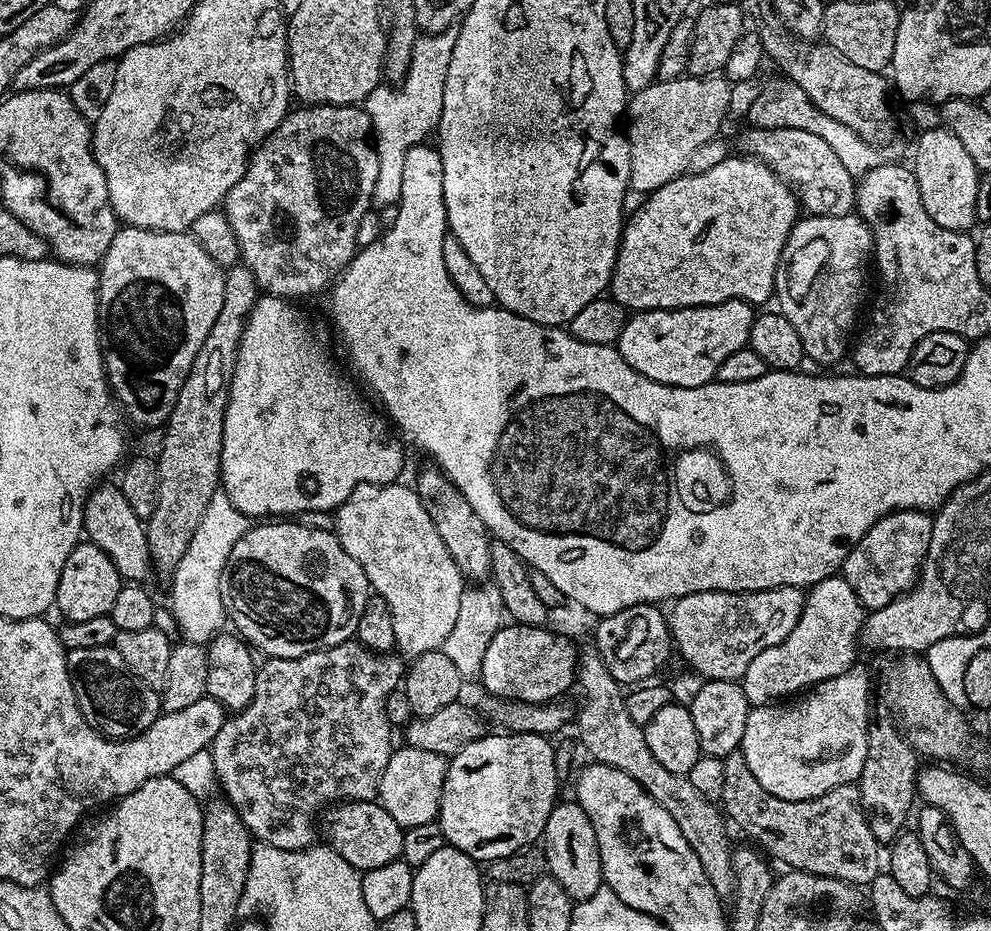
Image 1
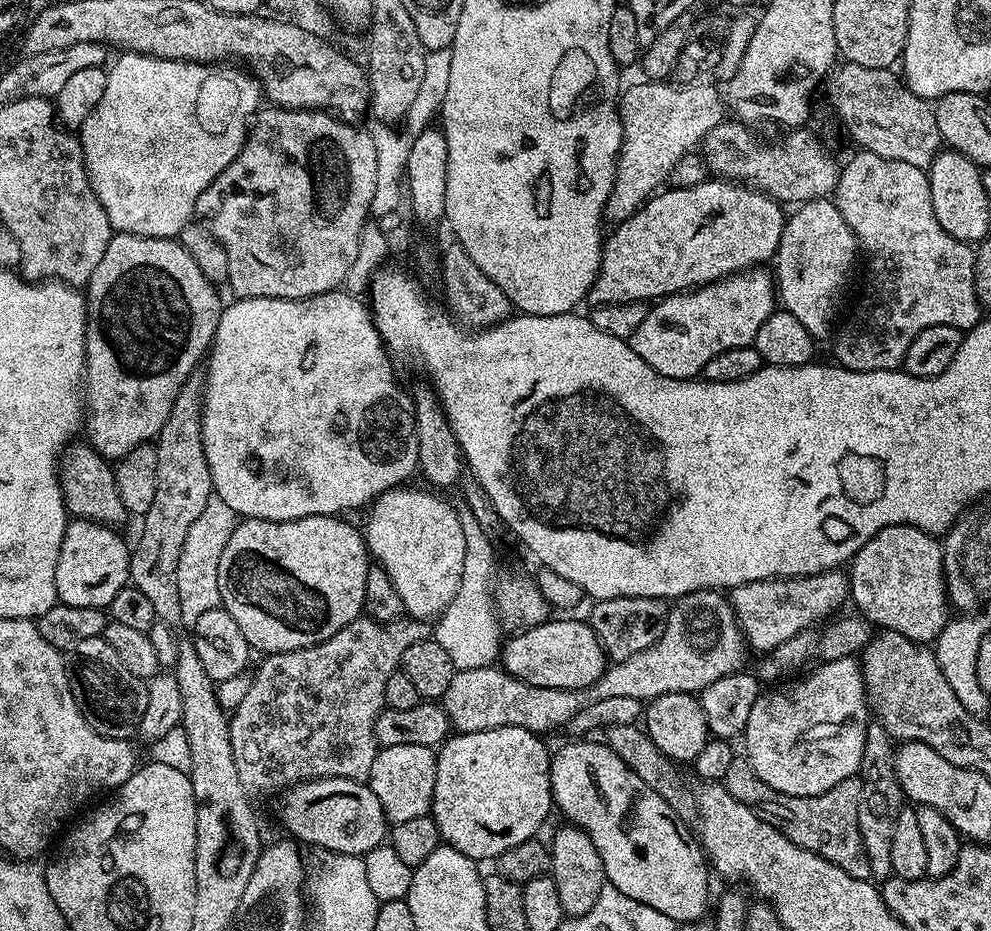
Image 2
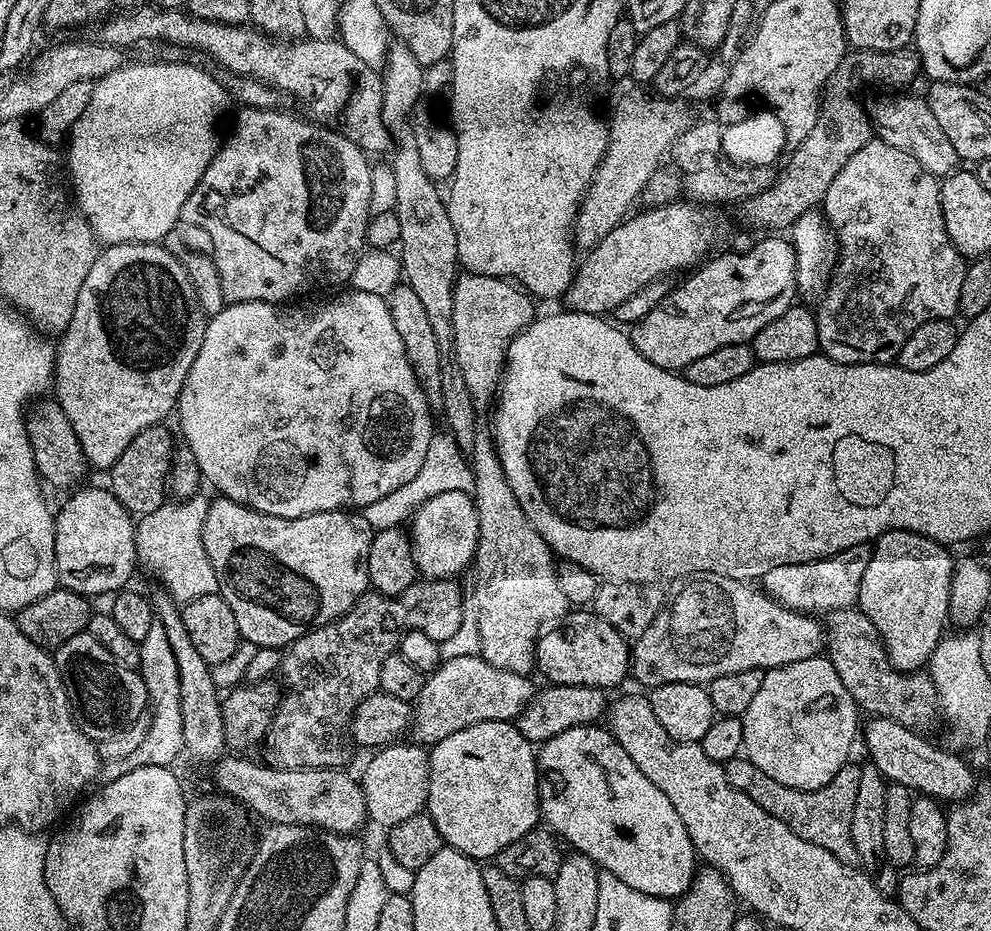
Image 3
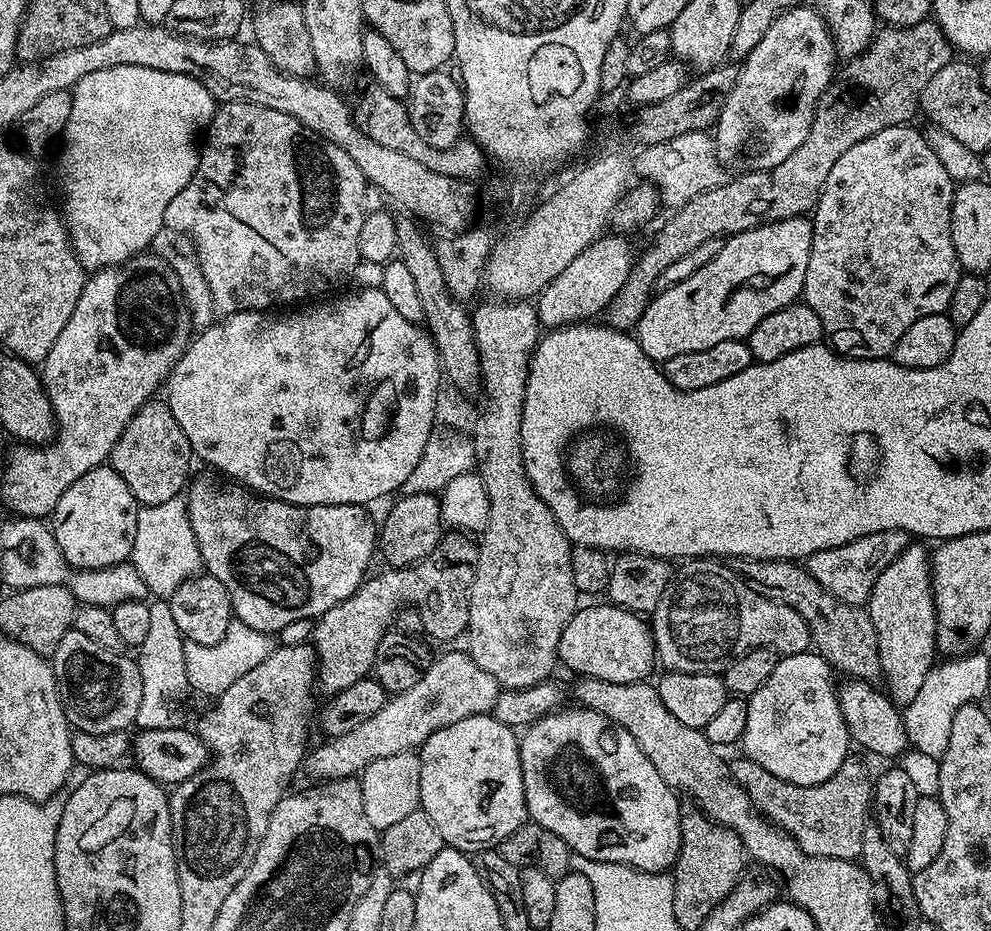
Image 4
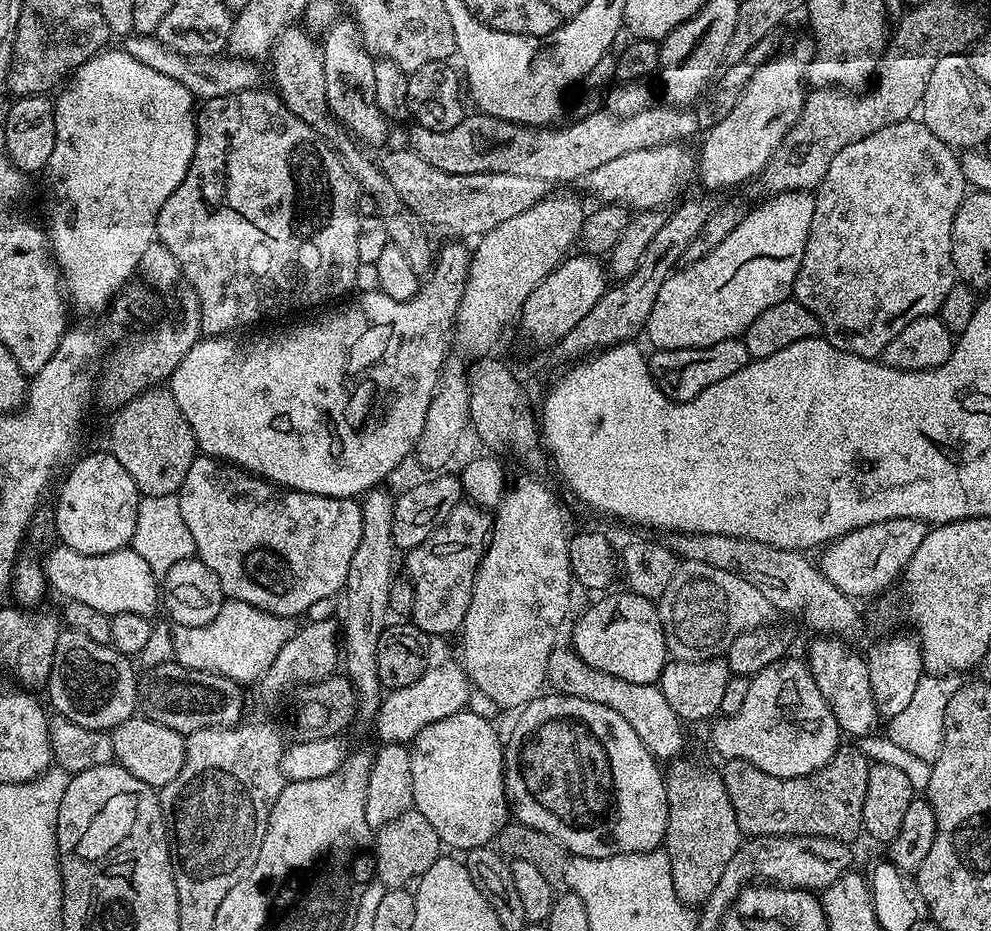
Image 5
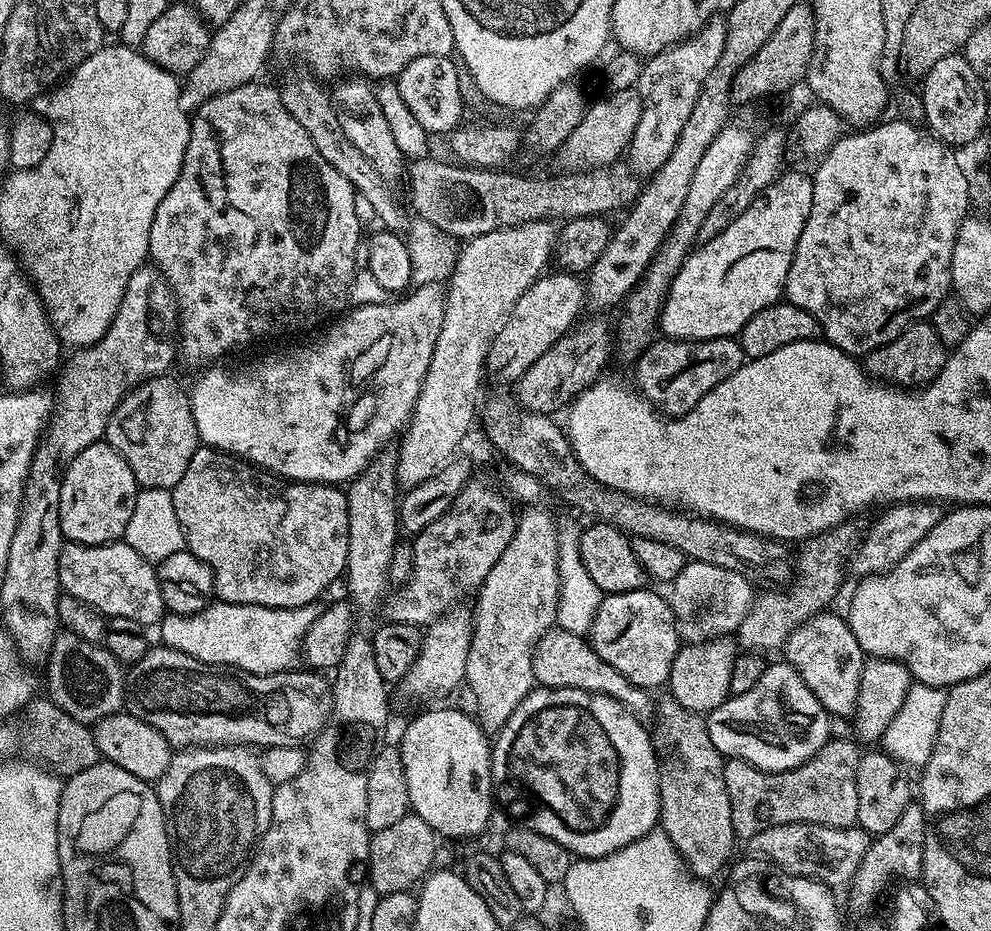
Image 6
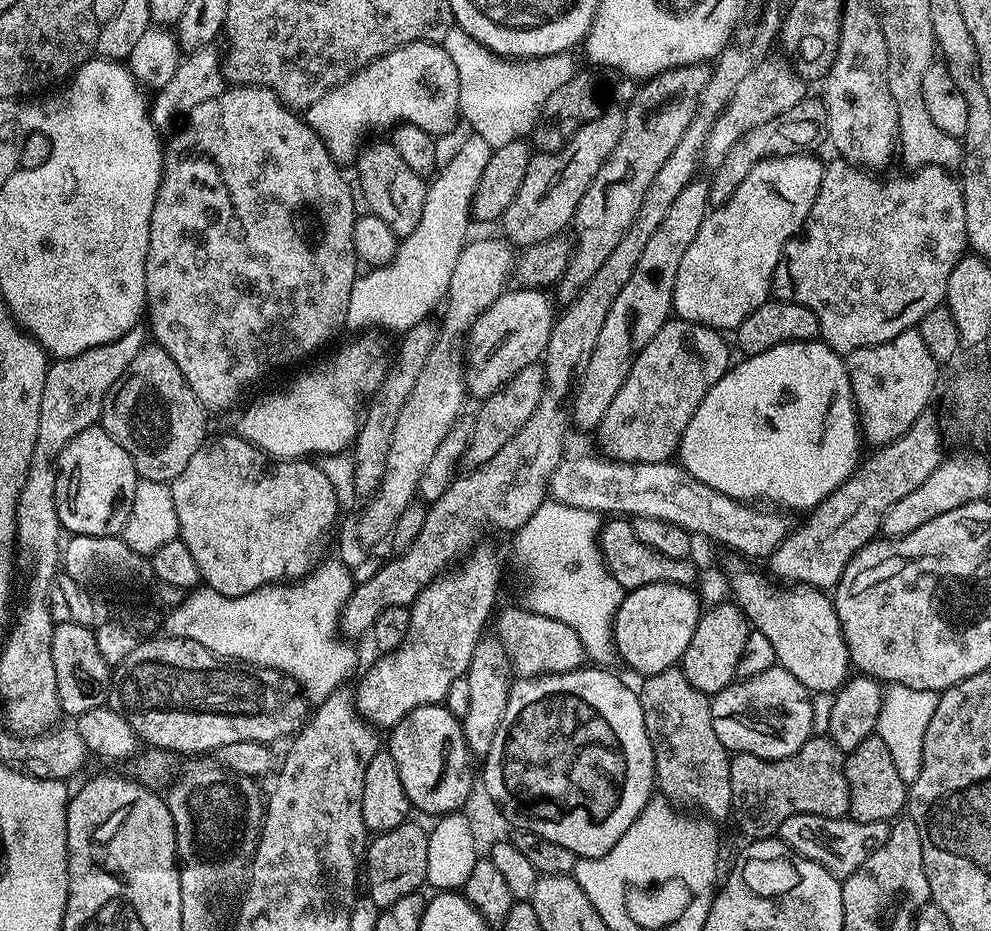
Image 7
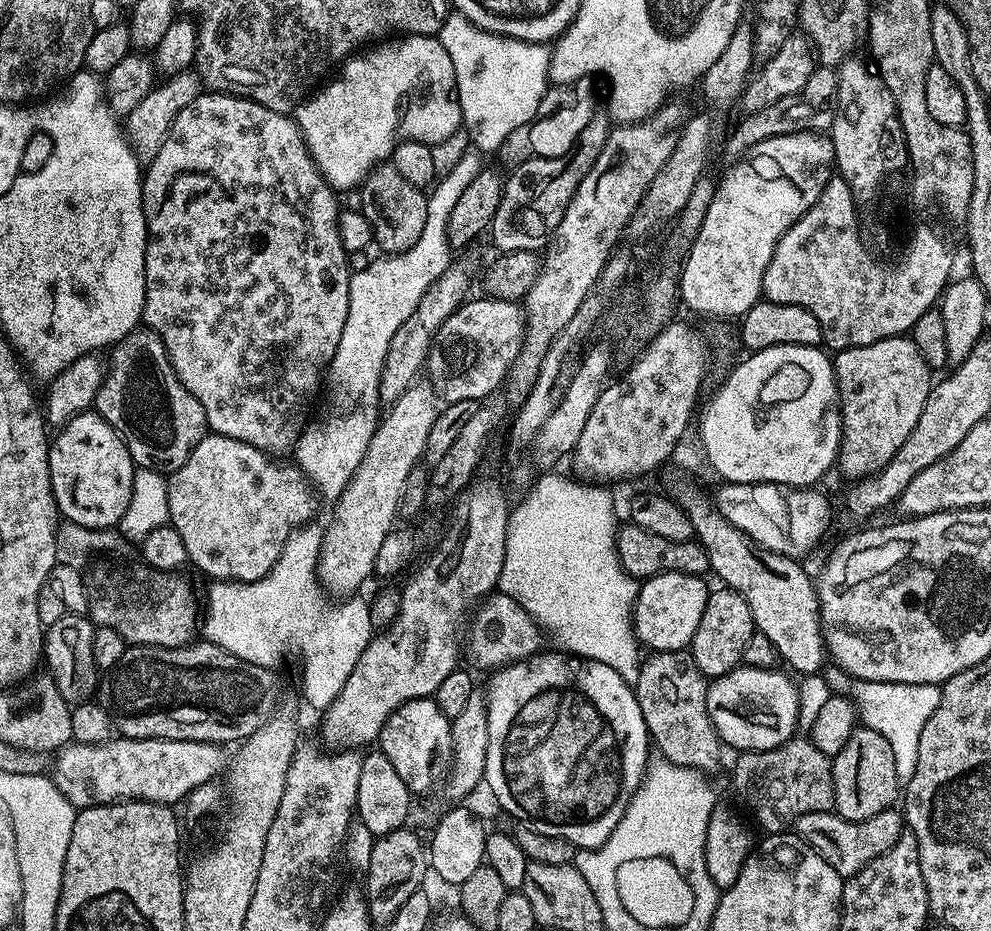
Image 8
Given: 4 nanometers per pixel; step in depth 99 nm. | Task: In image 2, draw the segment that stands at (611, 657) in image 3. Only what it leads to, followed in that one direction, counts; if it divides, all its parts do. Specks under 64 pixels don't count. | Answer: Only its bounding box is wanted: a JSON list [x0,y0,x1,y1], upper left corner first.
[502,618,606,690]

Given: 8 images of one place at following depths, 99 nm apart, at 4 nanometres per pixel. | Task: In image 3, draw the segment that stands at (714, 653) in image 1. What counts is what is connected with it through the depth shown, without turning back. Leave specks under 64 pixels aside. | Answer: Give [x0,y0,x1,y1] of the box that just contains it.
[762,544,869,614]

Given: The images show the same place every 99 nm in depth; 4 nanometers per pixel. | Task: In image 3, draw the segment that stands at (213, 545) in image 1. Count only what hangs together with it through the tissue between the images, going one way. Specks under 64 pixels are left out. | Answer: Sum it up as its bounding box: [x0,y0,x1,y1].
[135,494,218,602]

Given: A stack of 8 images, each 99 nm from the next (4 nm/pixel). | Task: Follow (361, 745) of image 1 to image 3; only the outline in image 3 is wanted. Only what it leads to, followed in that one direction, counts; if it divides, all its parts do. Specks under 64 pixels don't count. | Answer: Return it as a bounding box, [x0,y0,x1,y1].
[223,578,466,769]

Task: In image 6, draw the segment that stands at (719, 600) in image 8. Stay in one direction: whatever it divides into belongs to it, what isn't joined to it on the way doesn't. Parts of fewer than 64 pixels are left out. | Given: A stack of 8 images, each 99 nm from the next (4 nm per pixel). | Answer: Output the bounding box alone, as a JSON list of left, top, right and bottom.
[666,635,738,714]

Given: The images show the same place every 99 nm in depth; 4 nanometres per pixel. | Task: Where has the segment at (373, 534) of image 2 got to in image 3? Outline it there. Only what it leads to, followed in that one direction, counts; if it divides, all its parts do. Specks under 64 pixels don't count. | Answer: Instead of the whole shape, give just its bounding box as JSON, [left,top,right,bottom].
[410,490,480,580]

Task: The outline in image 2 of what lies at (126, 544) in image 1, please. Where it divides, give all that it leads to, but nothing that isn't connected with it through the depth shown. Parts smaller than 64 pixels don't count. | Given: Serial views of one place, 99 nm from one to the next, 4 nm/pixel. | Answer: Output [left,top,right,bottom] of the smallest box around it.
[59,442,130,526]

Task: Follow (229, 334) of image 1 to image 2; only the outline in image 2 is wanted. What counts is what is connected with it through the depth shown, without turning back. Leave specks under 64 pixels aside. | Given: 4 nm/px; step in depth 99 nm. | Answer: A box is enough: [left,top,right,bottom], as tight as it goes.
[128,372,214,630]

